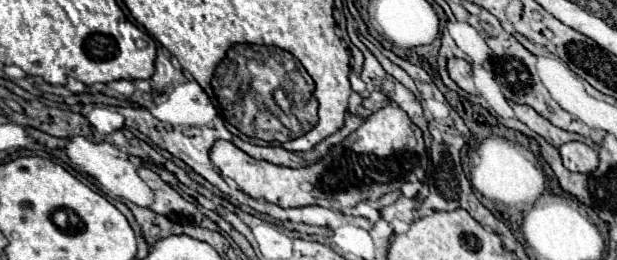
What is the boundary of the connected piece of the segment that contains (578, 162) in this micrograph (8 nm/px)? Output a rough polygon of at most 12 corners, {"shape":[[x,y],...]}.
{"shape":[[584,142],[560,146],[564,166],[594,172],[598,154]]}

